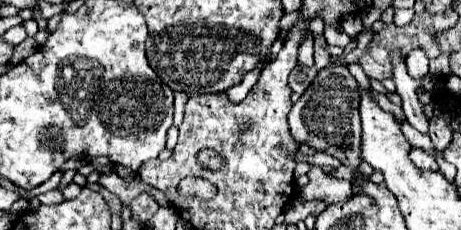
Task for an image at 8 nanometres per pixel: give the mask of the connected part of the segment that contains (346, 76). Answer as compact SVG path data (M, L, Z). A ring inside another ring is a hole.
M345 65L325 67L313 79L311 87L291 107L289 131L297 145L309 145L315 151L337 157L341 165L359 169L361 165L361 121L357 115L357 81Z

